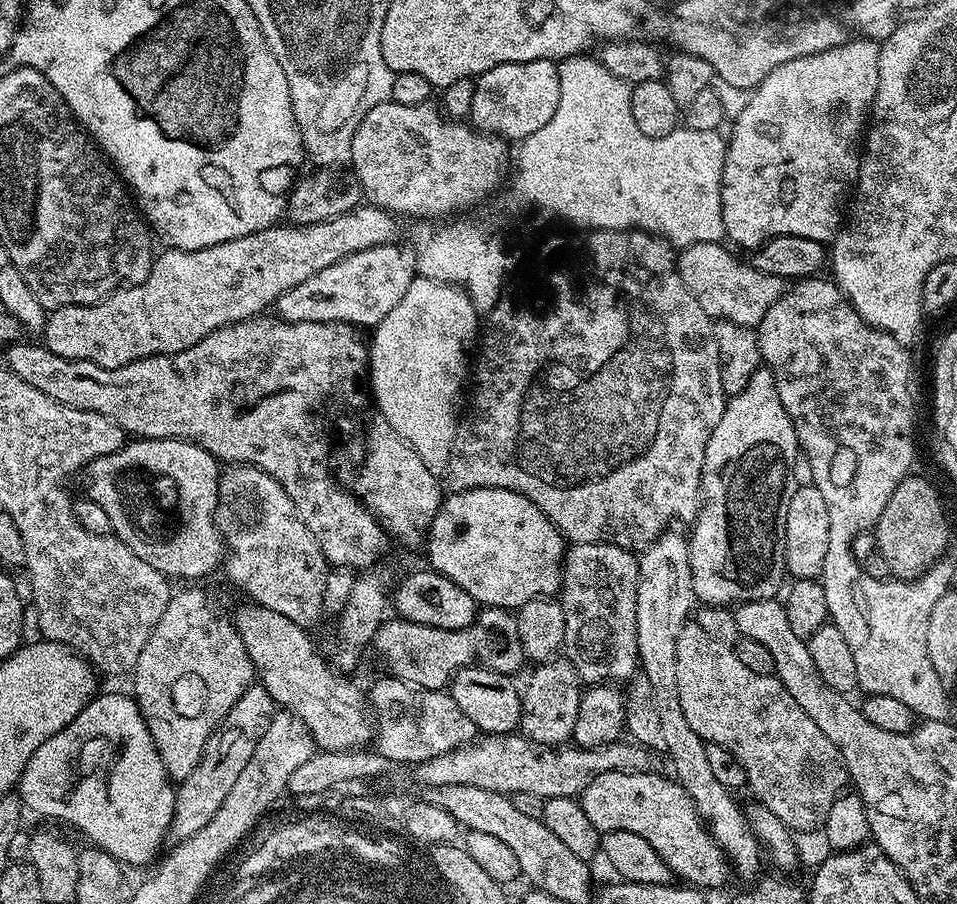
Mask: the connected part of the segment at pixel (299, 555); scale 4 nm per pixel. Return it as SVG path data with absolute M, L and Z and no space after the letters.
M252 464L225 467L220 473L216 525L227 552L228 576L249 601L266 606L266 610L278 610L305 630L322 619L323 588L330 565L277 480Z

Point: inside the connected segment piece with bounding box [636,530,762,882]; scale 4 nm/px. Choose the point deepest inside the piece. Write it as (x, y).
(666, 599)

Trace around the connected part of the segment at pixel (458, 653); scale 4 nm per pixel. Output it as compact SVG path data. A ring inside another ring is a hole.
M481 607L477 611L476 621L462 630L442 630L409 620L388 618L376 631L375 648L395 679L422 690L447 689L452 683L452 677L461 668L473 665L495 672L516 674L526 664L522 638L518 638L518 622L506 608Z

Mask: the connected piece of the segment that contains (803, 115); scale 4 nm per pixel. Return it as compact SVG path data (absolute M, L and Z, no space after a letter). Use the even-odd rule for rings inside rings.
M854 38L838 48L832 48L822 54L814 54L806 58L796 58L794 62L784 62L778 70L770 70L770 74L751 93L746 110L735 116L731 121L732 137L727 137L728 153L722 174L722 220L724 235L730 241L741 244L747 250L755 250L774 236L797 236L798 238L814 238L821 242L835 240L836 233L842 227L840 211L844 208L844 199L849 199L856 178L860 175L862 159L862 133L870 116L870 106L876 100L878 90L878 62L880 61L880 44L877 41Z

